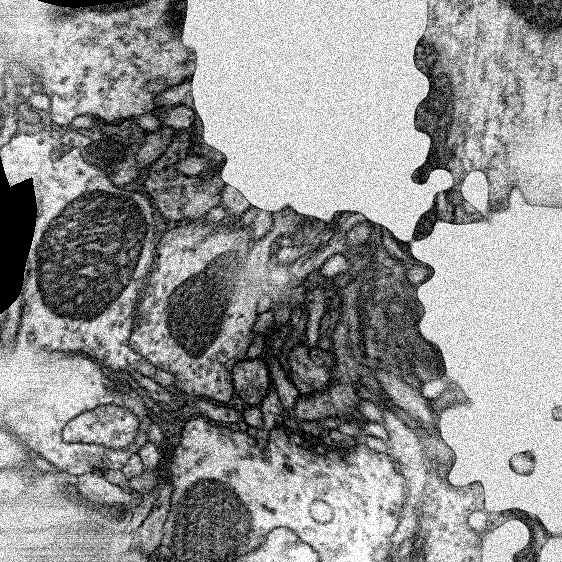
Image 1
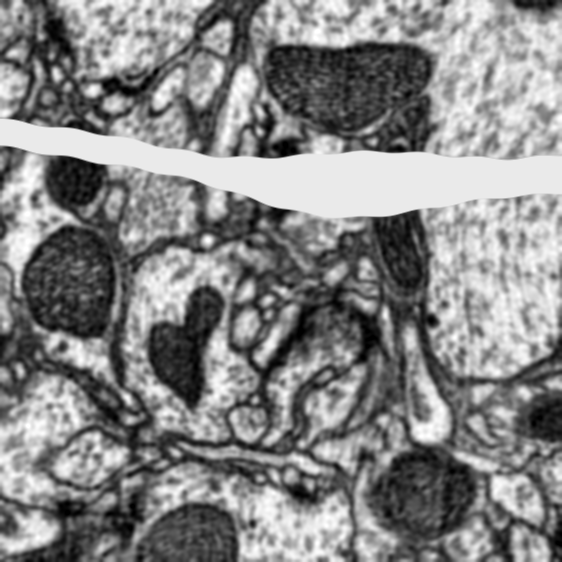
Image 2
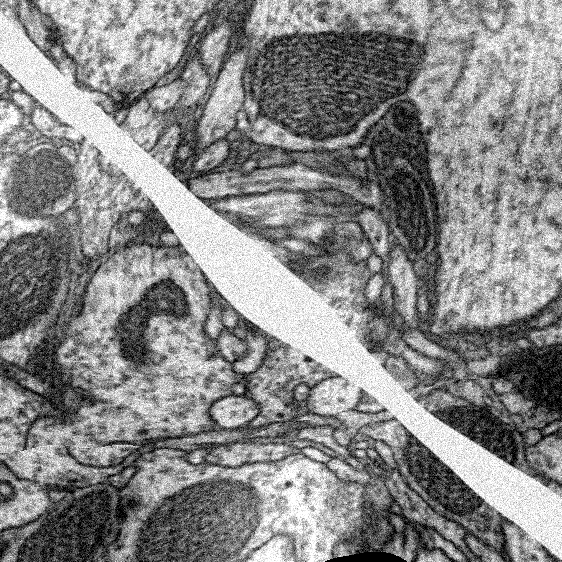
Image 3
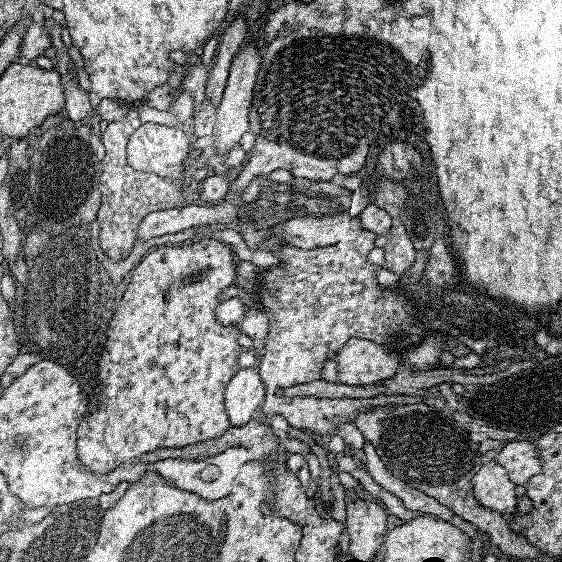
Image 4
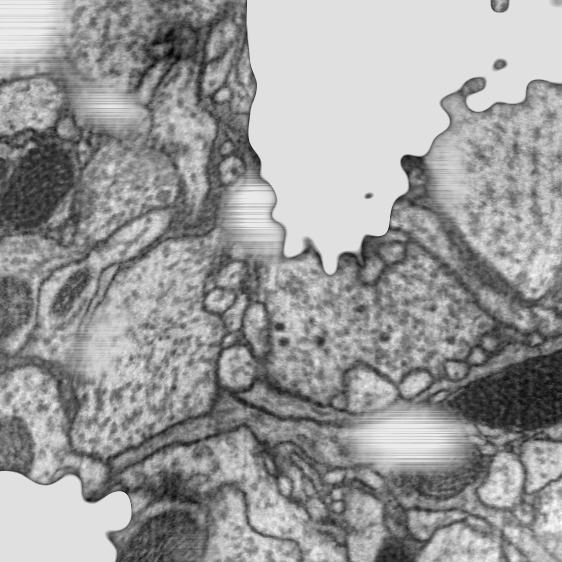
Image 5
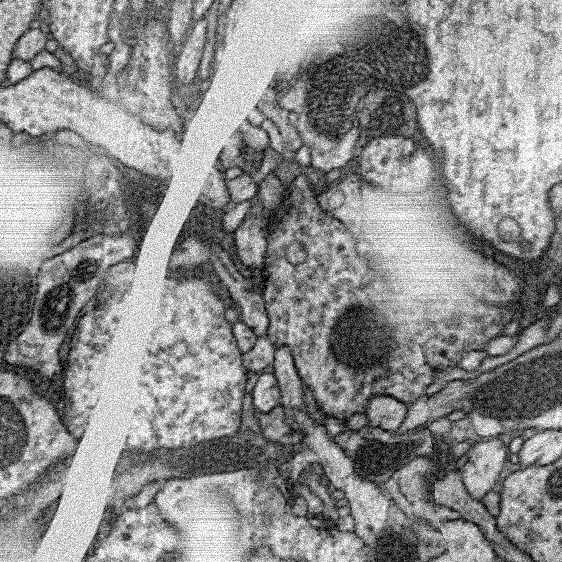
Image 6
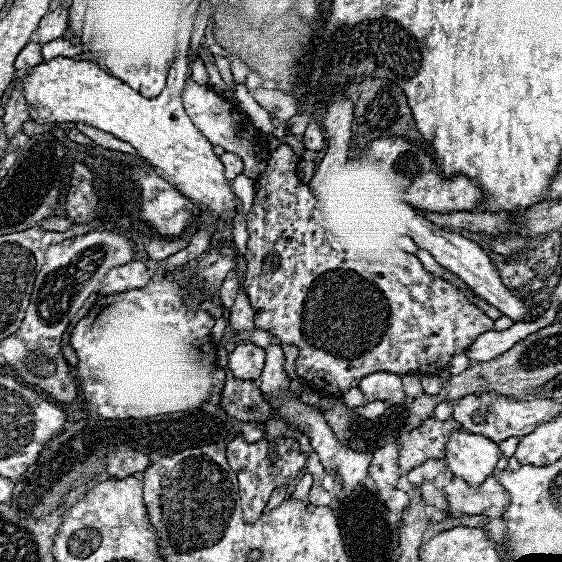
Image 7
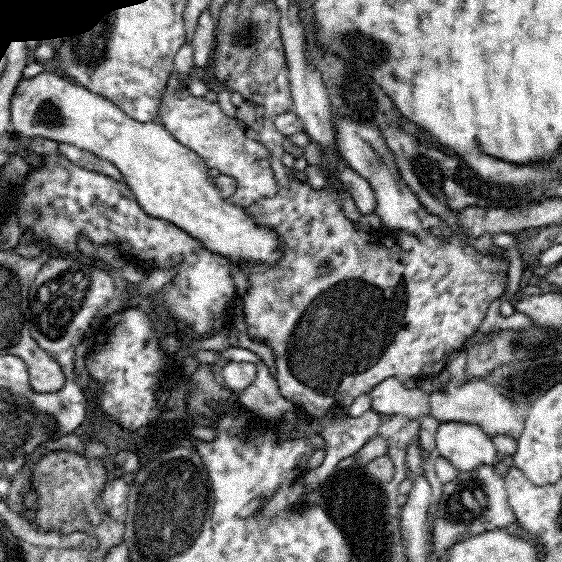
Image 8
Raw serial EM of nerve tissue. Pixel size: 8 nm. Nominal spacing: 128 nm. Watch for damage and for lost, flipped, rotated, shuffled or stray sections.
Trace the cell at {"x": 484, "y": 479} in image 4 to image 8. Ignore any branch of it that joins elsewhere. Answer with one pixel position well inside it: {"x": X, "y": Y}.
{"x": 463, "y": 446}

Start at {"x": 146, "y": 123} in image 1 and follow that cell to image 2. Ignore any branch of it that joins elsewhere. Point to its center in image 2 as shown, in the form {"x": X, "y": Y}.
{"x": 114, "y": 103}

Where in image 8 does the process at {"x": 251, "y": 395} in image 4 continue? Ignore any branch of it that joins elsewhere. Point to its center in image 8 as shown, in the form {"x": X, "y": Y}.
{"x": 237, "y": 376}

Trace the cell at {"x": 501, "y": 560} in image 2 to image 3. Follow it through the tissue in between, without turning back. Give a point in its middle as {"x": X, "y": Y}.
{"x": 489, "y": 557}

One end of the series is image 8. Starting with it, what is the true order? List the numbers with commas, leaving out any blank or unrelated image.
8, 7, 6, 5, 4, 3, 2, 1

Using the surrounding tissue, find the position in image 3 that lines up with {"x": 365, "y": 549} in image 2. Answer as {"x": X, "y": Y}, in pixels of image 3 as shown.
{"x": 406, "y": 504}

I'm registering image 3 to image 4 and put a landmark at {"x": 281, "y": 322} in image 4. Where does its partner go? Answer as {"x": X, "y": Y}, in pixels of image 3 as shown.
{"x": 262, "y": 351}

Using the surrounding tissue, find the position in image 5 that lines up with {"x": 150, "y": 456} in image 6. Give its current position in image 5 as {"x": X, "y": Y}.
{"x": 123, "y": 445}

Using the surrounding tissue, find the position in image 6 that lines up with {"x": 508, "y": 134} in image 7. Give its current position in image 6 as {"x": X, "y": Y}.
{"x": 511, "y": 125}

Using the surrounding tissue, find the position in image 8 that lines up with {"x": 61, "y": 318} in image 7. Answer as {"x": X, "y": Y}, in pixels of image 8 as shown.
{"x": 67, "y": 334}

